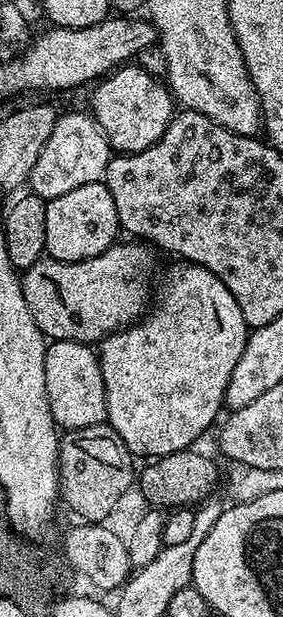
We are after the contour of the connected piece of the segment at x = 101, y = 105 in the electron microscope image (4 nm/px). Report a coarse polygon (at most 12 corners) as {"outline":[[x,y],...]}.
{"outline":[[140,66],[110,72],[91,115],[114,153],[147,150],[173,93]]}

